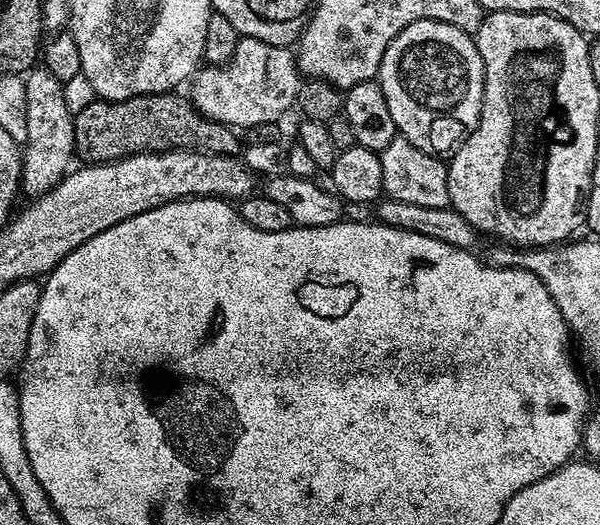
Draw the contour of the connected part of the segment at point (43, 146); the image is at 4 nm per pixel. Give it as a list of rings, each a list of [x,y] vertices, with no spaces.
[[[33,68],[27,74],[25,89],[27,136],[22,145],[24,170],[20,176],[20,187],[25,198],[35,199],[51,191],[73,164],[71,161],[74,161],[76,151],[74,115],[66,107],[63,84],[54,79],[47,69]]]

